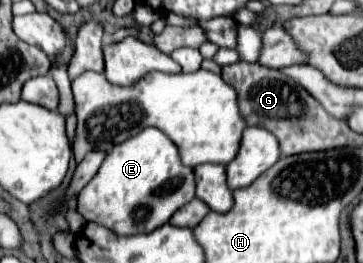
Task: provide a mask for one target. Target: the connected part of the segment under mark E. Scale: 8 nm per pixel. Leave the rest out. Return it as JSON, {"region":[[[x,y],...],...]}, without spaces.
{"region":[[[145,128],[137,136],[117,144],[101,164],[101,170],[95,178],[79,192],[77,210],[85,220],[93,220],[101,226],[115,230],[117,234],[141,234],[151,232],[165,222],[191,198],[195,196],[195,174],[191,166],[185,166],[179,156],[179,148],[173,144],[169,136],[165,136],[159,128]]]}

